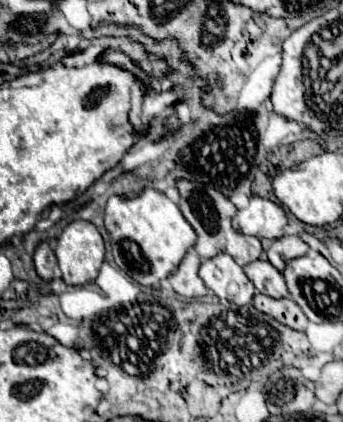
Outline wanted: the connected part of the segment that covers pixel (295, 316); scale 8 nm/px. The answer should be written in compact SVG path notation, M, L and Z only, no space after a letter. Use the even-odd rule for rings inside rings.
M256 293L254 299L252 299L252 305L258 307L258 311L266 313L266 315L272 315L276 321L292 327L292 329L298 329L298 331L306 331L306 325L308 325L308 319L306 315L302 313L302 309L292 301L292 299L270 299L268 295L262 295L262 293Z

